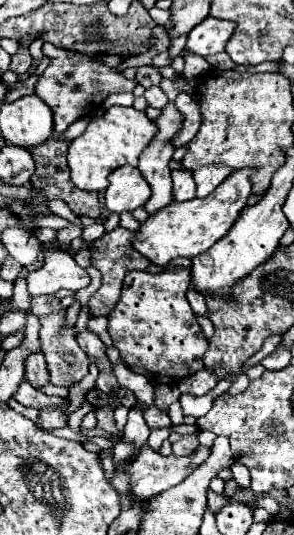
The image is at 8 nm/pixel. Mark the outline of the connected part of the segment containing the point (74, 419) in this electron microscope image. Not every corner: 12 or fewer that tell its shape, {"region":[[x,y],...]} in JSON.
{"region":[[85,401],[80,409],[70,414],[68,426],[75,432],[81,432],[83,417],[92,410]]}

